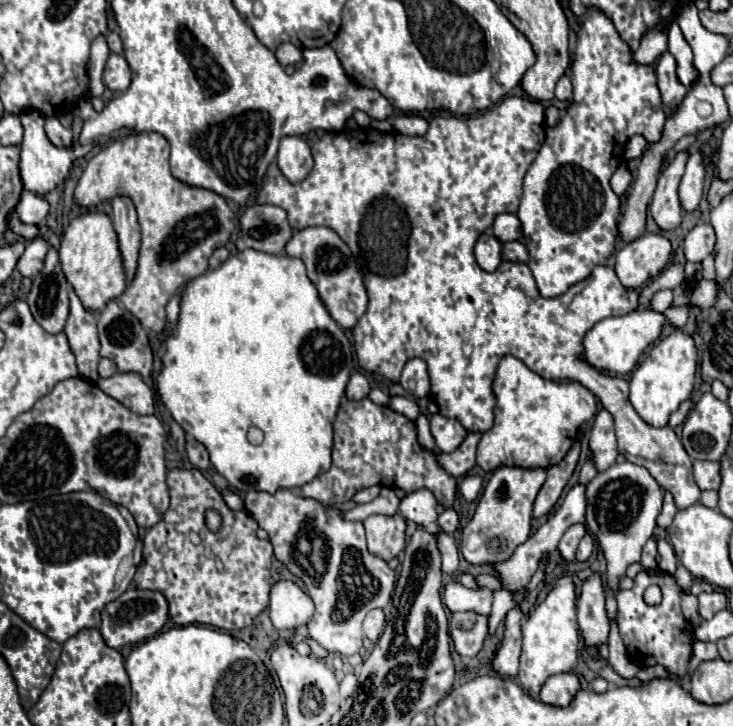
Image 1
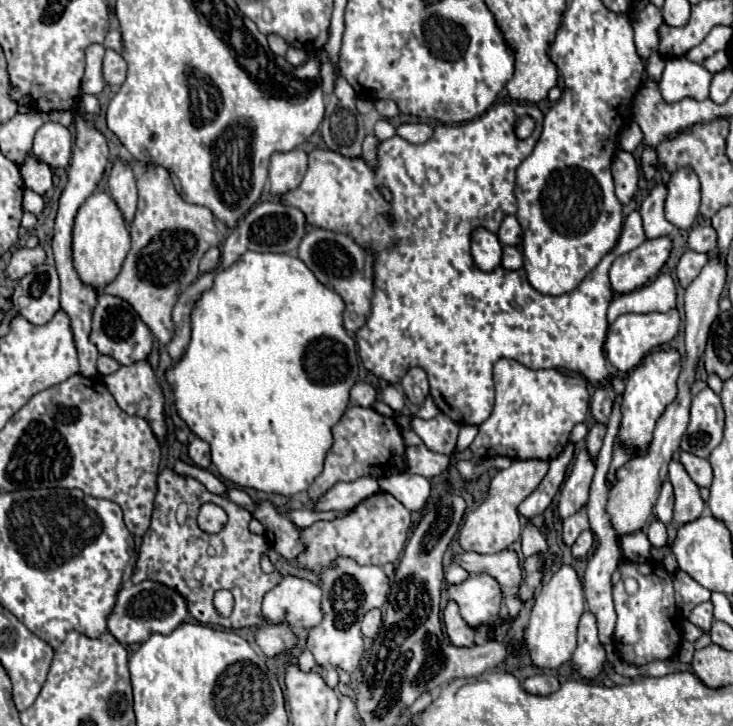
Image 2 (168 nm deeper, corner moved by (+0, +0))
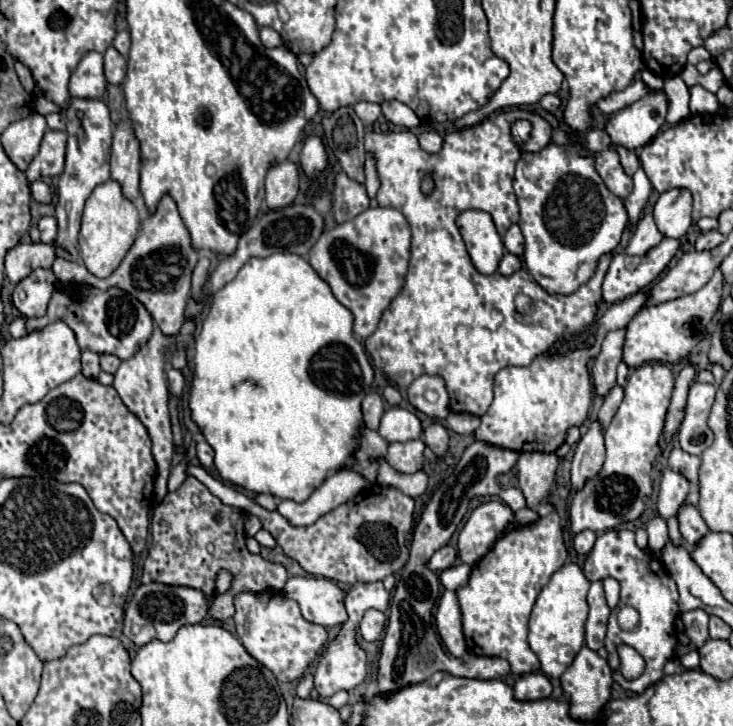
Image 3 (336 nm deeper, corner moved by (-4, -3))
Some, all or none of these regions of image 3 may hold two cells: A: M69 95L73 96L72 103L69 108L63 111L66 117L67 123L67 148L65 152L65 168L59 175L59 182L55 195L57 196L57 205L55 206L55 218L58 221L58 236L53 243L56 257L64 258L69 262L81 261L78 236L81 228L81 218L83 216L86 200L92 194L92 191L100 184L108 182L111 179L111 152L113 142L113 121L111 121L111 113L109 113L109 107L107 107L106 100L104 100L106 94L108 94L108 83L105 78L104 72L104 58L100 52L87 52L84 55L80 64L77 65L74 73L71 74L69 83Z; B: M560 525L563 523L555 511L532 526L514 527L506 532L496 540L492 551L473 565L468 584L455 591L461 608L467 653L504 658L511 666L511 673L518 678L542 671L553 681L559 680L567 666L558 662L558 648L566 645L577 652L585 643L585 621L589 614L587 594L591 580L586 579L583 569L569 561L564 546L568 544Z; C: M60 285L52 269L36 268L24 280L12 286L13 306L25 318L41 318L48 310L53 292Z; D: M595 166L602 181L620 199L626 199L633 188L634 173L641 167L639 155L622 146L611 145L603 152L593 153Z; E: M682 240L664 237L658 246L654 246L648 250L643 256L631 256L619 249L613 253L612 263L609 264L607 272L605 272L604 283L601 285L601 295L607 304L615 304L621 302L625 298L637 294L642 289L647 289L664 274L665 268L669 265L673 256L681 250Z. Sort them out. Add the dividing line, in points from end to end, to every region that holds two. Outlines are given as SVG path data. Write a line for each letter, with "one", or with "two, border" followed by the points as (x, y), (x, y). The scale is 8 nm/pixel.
A: two, border (73, 98), (88, 98), (103, 99)
B: two, border (569, 561), (541, 588), (530, 612), (527, 644), (539, 661), (541, 670)
C: one
D: two, border (610, 148), (617, 152), (621, 167), (630, 176)
E: one

